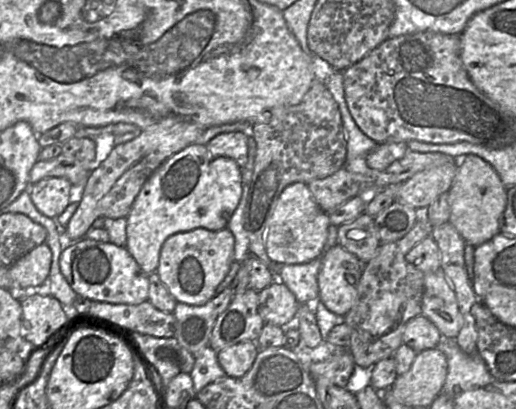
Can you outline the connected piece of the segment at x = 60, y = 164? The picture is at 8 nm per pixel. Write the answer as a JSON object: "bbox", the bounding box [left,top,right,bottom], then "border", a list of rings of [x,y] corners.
{"bbox":[29,154,90,186],"border":[[[61,154],[53,160],[37,161],[30,171],[29,183],[31,186],[42,179],[60,177],[72,185],[81,186],[86,183],[89,174],[90,170],[84,168],[79,161]]]}

